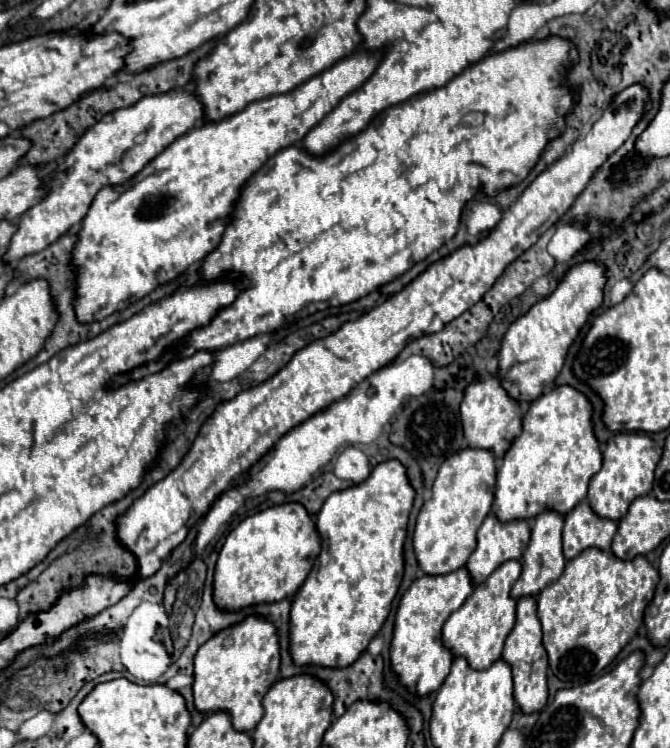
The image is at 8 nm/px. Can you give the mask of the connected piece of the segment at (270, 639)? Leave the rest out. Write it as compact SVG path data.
M248 614L242 622L220 630L206 640L194 656L196 680L194 704L200 712L226 710L236 730L252 732L264 716L262 700L280 674L280 634L278 628L258 614Z

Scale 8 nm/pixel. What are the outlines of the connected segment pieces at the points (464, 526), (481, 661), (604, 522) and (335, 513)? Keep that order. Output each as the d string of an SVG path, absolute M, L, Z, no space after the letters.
M464 448L438 470L432 498L424 502L414 532L414 550L424 574L448 574L466 566L476 548L476 532L492 508L496 490L496 456L492 450Z
M508 560L498 566L482 584L474 588L472 596L446 620L442 628L444 646L450 648L454 656L464 656L476 670L490 668L502 656L504 640L516 622L516 598L512 598L510 590L520 572L520 560Z
M588 500L576 504L564 518L564 556L574 558L586 548L610 550L612 538L616 534L616 522L610 518L600 518L590 508Z
M400 460L380 462L370 476L326 498L316 516L322 552L294 596L290 650L296 664L350 666L382 628L404 572L404 540L414 488Z

